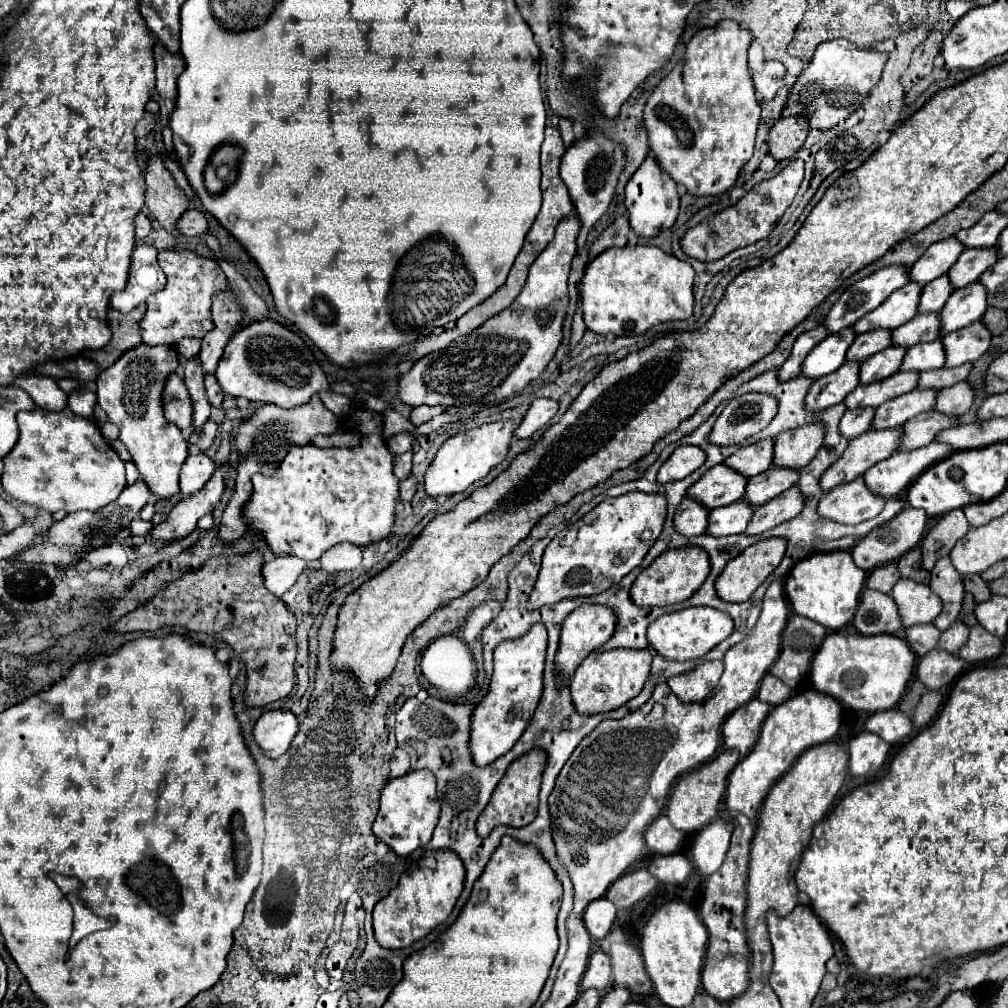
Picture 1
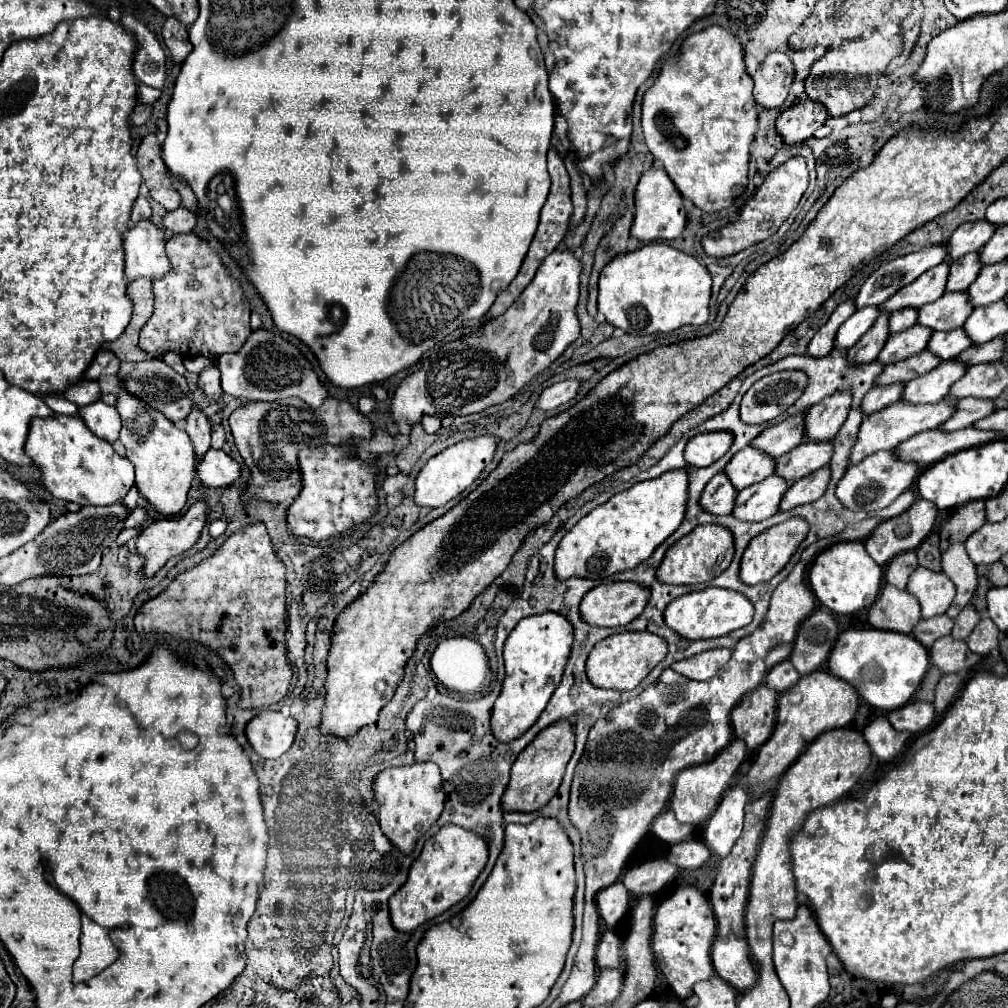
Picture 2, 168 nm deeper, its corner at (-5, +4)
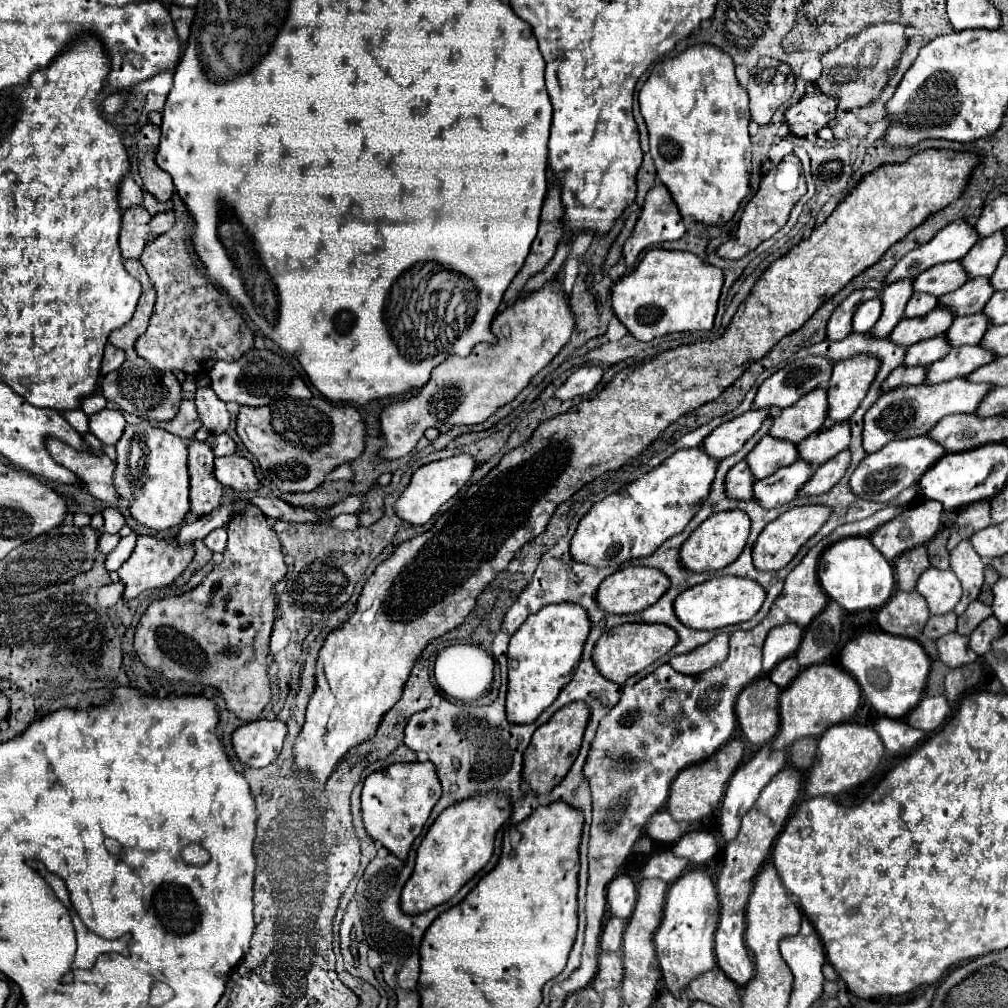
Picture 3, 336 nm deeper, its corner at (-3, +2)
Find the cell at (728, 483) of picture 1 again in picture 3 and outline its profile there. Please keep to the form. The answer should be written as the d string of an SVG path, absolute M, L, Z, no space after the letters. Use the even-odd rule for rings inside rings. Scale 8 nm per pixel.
M763 436L761 442L747 454L749 470L753 470L753 478L761 480L773 474L775 470L789 466L795 462L797 456L797 446L785 440L775 440L771 436Z

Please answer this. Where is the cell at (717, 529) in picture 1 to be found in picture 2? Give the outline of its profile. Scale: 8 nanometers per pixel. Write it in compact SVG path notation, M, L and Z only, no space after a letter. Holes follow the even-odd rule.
M773 474L763 482L751 484L749 488L739 492L739 500L735 500L733 516L745 522L761 522L779 512L779 502L787 492L789 484L785 478Z

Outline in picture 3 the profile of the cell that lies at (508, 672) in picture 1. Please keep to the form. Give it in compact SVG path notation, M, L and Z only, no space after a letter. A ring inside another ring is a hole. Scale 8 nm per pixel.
M549 604L529 616L509 642L509 688L507 688L507 718L513 724L533 724L537 716L557 698L561 688L571 680L583 644L589 634L589 618L581 606Z

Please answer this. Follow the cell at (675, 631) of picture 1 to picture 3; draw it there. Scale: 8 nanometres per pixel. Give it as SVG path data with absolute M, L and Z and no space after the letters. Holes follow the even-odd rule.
M719 576L681 592L673 608L681 624L693 630L719 630L729 624L741 624L751 620L759 612L763 600L765 600L765 592L757 582L747 578L735 578L735 576Z

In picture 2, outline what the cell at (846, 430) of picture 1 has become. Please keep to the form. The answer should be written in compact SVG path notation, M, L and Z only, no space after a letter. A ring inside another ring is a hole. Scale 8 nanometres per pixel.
M887 384L887 386L873 386L871 392L867 392L867 396L863 398L863 414L871 414L877 412L893 402L897 402L903 394L905 384Z

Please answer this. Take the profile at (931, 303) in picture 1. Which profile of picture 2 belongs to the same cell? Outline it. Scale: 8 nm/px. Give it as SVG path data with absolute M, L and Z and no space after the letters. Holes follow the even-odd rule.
M971 252L965 254L957 260L951 262L951 272L949 272L949 282L947 282L947 292L955 292L955 290L967 290L971 286L971 282L975 282L975 278L979 276L983 264L979 260L979 252Z

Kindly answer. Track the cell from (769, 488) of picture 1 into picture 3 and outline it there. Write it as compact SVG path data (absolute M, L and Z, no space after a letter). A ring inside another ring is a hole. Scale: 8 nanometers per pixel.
M847 422L821 428L813 436L807 436L805 440L801 440L797 444L799 446L799 460L821 466L823 462L831 460L835 454L845 450L849 446L849 438L851 438L851 432L849 432Z

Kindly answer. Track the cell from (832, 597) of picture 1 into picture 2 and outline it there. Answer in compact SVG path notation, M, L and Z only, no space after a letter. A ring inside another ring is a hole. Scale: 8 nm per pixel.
M839 542L823 550L809 570L809 584L817 600L835 614L855 614L869 608L881 590L883 568L871 560L863 542Z

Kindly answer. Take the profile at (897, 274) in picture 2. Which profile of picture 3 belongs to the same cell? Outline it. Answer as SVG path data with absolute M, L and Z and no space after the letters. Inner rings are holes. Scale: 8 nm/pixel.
M963 220L951 222L941 232L937 232L931 242L905 254L905 258L901 258L897 266L893 266L889 278L885 278L883 288L893 282L899 282L901 278L917 278L923 270L935 264L961 260L977 240L979 238L973 232L973 226Z

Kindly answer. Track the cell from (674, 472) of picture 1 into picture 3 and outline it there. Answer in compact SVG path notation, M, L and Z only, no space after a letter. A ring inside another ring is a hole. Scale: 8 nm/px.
M749 410L721 426L717 426L709 438L701 444L711 458L723 460L741 450L745 440L749 440L761 426L761 422L769 416L769 410Z

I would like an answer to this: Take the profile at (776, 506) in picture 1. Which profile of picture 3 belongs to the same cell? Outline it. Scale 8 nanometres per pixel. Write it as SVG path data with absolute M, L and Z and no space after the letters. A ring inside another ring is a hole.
M843 450L841 454L837 454L829 462L821 464L819 468L815 468L813 478L809 478L809 482L805 484L805 488L801 488L797 492L797 496L825 494L831 486L835 486L841 480L841 476L845 474L847 466L849 466L849 450Z

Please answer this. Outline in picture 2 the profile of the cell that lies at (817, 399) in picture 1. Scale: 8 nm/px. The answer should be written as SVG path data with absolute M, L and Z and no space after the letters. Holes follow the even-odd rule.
M881 312L881 316L861 336L861 340L853 348L849 348L847 354L853 364L865 364L865 362L877 360L883 344L889 338L889 316L891 316L891 312Z

